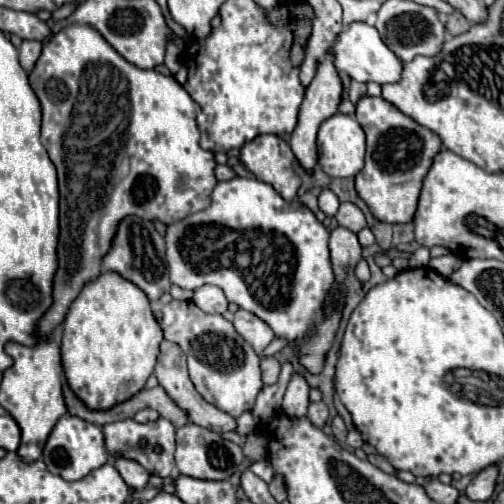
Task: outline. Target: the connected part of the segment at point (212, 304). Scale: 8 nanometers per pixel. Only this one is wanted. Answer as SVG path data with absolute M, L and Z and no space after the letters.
M201 286L191 300L207 314L223 314L227 310L227 298L219 286Z

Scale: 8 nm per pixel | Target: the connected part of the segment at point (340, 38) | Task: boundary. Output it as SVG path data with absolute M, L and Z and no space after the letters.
M353 22L345 30L341 30L331 46L333 62L339 72L349 74L357 82L377 82L377 84L387 84L387 82L399 82L403 64L401 60L381 42L379 32L365 24L365 22Z

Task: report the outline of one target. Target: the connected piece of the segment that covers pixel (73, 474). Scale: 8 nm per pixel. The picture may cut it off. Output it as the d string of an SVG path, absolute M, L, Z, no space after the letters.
M65 414L59 418L55 428L51 430L51 434L45 442L41 460L53 474L57 474L65 480L79 480L79 478L87 476L91 470L95 470L107 462L107 450L103 446L103 430L87 420Z

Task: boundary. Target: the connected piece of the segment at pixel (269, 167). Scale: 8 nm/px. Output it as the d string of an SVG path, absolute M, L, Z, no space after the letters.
M261 134L241 148L241 162L261 182L271 184L285 200L293 200L301 178L293 170L293 152L289 144L275 134Z

